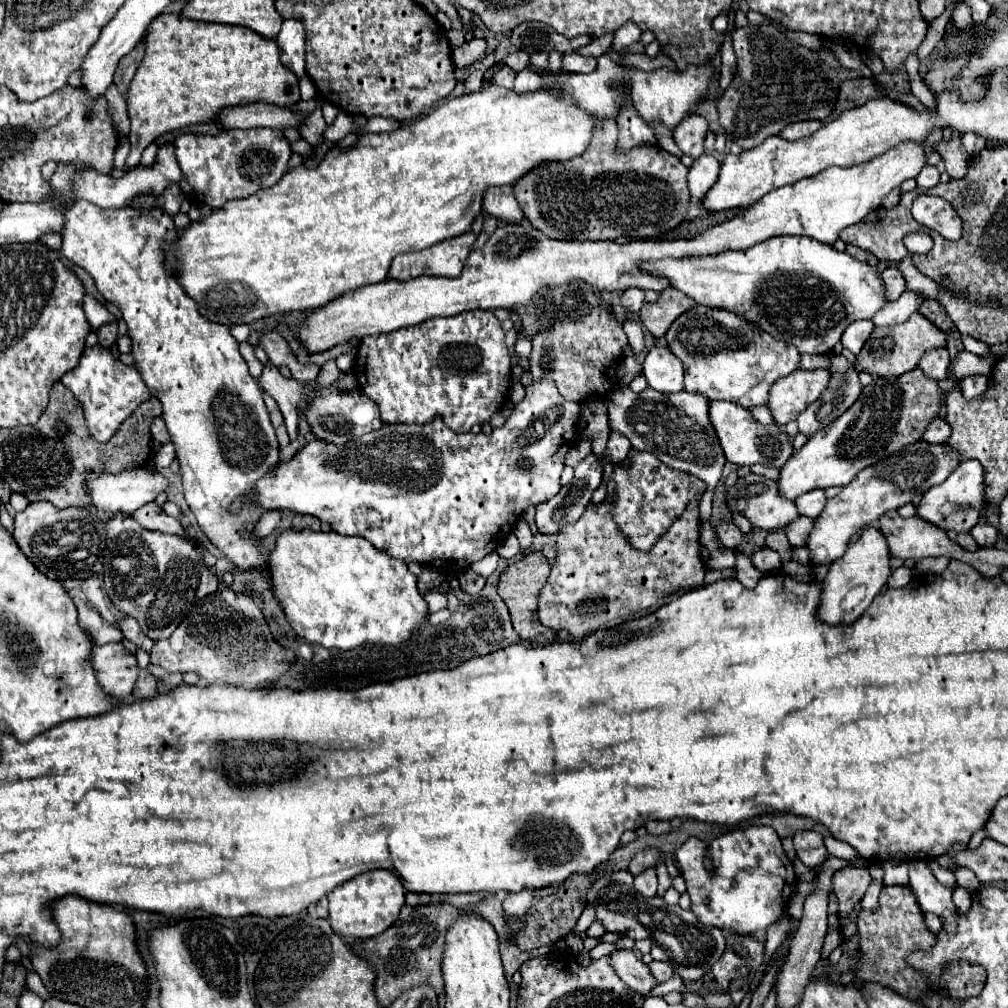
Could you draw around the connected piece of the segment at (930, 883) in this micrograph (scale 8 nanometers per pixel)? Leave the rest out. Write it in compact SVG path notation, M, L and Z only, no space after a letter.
M910 861L908 869L910 869L910 887L916 893L922 911L938 913L940 919L944 917L944 929L948 929L948 933L956 933L958 911L952 901L956 885L950 887L938 883L928 865L920 865L920 861Z

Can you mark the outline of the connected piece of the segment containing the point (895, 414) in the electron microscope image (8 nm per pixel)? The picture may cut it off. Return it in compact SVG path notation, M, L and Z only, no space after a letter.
M912 369L904 377L874 377L874 383L862 389L858 401L842 417L812 435L780 469L780 495L794 501L798 495L814 489L848 485L860 469L882 461L908 443L920 441L928 423L938 417L940 399L942 393L936 379L928 379L920 369Z

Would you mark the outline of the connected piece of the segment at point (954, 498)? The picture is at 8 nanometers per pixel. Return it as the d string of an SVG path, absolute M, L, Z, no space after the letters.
M962 461L944 483L934 485L922 495L922 501L916 507L916 515L924 521L944 529L944 531L970 531L980 513L984 511L984 469L978 461Z

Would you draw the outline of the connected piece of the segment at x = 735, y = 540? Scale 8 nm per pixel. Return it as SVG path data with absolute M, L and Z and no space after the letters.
M726 521L718 525L718 537L726 549L734 549L744 539L740 529L734 523L726 523Z

